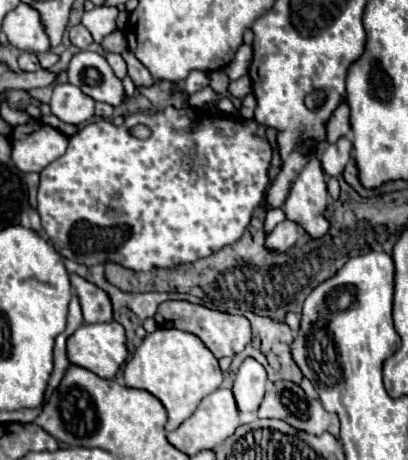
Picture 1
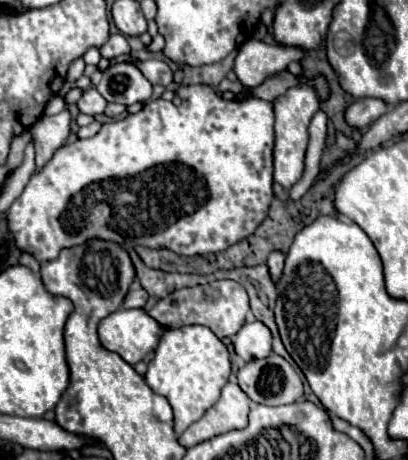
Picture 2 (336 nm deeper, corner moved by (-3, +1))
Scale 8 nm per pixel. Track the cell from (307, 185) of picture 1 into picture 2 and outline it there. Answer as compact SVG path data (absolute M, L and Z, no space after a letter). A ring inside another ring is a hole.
M301 86L301 88L289 88L283 96L275 98L275 148L273 148L273 164L275 172L273 178L279 182L285 190L289 190L305 170L305 152L309 144L309 122L313 114L319 110L319 98L313 88Z

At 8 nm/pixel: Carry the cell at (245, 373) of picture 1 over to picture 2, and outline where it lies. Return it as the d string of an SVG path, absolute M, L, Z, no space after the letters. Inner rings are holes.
M247 322L235 336L233 346L243 362L261 360L271 354L271 332L261 322Z

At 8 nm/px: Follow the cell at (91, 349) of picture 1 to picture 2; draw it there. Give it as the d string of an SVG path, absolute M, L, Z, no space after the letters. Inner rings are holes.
M117 310L99 322L101 346L119 354L127 364L137 364L157 342L165 328L157 324L145 310Z

